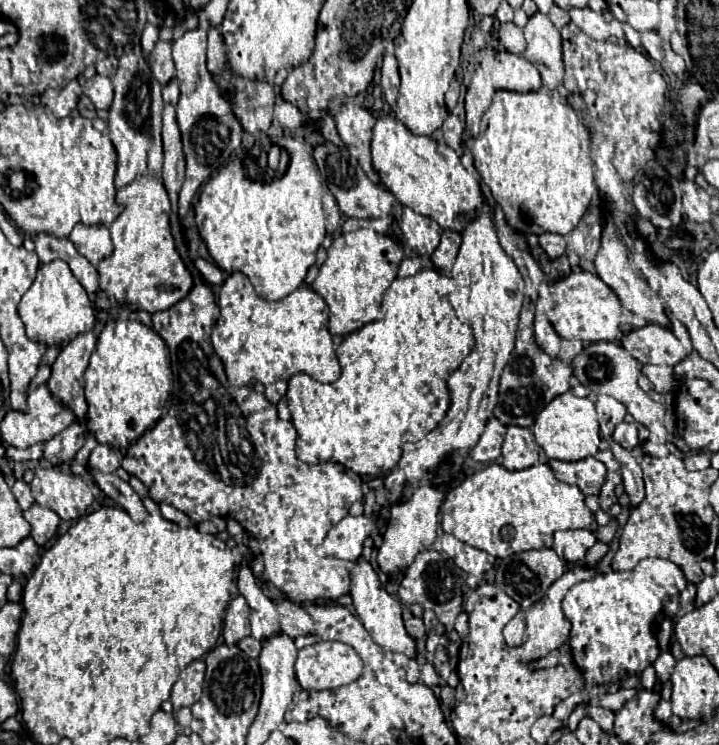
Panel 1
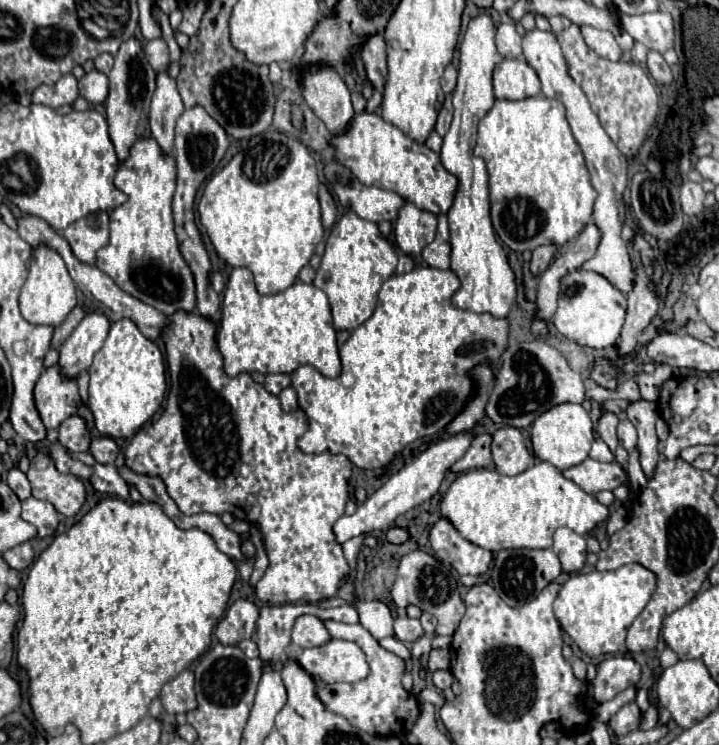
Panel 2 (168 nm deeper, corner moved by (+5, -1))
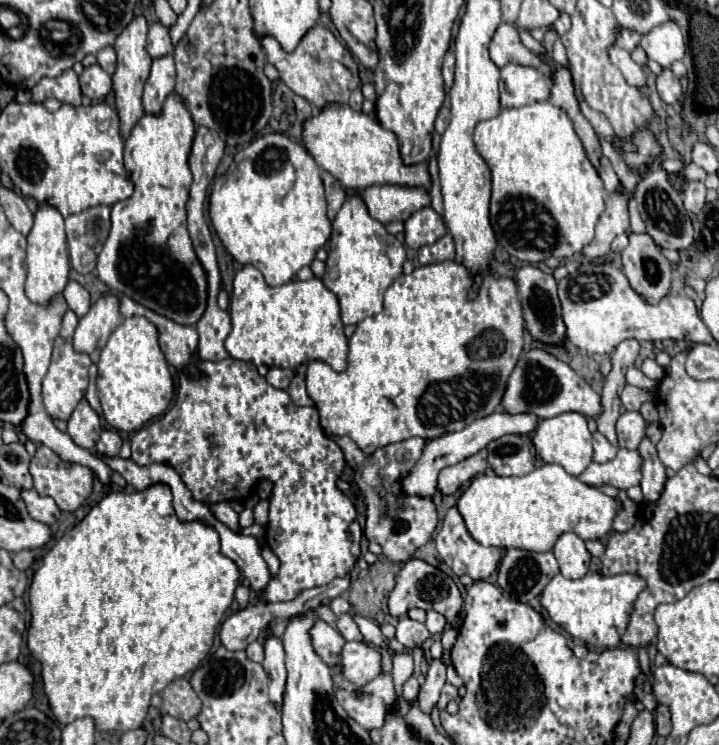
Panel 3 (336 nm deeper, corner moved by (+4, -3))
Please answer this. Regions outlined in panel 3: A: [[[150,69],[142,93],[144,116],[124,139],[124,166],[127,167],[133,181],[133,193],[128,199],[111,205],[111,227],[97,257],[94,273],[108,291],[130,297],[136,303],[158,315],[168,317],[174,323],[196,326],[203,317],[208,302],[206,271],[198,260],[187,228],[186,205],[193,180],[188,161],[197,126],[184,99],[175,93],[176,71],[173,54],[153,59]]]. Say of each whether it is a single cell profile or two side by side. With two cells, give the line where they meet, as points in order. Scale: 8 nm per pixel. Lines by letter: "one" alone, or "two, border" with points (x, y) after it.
A: two, border (174, 92), (163, 101), (161, 108), (156, 113), (144, 112)

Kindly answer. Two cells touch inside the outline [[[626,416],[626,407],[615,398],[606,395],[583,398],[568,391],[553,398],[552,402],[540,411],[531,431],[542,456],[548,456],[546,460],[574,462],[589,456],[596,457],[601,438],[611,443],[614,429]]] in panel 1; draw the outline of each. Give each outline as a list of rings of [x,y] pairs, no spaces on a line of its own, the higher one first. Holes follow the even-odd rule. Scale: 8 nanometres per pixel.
[[[572,391],[553,398],[552,402],[540,411],[540,415],[537,415],[531,431],[535,444],[542,456],[548,456],[548,461],[574,462],[589,456],[596,457],[600,450],[602,437],[592,398],[579,397]]]
[[[595,395],[592,401],[598,418],[601,437],[611,443],[614,429],[627,416],[626,407],[615,398],[606,395]]]

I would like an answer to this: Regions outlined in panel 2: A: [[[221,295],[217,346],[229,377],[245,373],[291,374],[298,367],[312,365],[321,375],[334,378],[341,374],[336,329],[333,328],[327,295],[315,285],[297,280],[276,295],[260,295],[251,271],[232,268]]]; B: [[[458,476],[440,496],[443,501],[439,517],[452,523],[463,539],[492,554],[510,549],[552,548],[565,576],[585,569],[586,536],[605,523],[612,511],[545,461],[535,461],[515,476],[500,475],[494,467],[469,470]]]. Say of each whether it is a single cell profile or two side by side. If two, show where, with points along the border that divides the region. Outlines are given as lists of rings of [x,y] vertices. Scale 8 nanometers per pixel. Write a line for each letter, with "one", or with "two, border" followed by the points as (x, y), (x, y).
A: one
B: two, border (585, 536), (568, 526), (560, 526), (552, 534), (552, 547)

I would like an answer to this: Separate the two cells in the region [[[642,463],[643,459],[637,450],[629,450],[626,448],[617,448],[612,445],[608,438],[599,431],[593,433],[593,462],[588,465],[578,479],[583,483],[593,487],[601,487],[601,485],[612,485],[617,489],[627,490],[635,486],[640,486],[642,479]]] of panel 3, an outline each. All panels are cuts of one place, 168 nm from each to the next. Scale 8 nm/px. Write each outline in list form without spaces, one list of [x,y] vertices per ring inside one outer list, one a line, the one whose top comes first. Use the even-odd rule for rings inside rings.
[[[599,431],[593,433],[593,462],[606,463],[615,459],[617,446],[612,445],[608,438]]]
[[[617,448],[615,459],[606,463],[592,462],[578,479],[593,487],[612,485],[627,490],[640,486],[643,459],[637,450]]]

